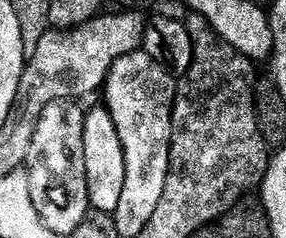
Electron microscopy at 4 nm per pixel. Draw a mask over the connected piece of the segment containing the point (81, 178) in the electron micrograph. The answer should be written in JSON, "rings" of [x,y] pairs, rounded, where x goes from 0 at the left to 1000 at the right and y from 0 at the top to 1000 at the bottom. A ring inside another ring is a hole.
{"rings":[[[182,420],[147,471],[147,487],[133,500],[129,542],[119,550],[115,592],[105,597],[101,647],[91,685],[91,718],[98,739],[196,739],[203,756],[203,807],[210,832],[203,849],[217,857],[245,857],[252,832],[273,824],[273,798],[287,815],[304,807],[304,748],[301,748],[301,660],[290,626],[290,529],[297,458],[276,454],[276,433],[266,420]]]}

